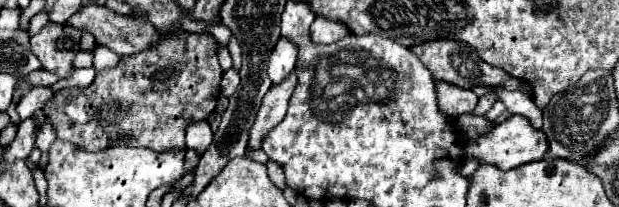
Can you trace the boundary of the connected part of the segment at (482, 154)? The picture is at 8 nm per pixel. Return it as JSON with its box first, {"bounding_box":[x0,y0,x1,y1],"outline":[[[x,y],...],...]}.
{"bounding_box":[466,114,548,170],"outline":[[[514,114],[506,122],[498,124],[486,136],[466,140],[466,160],[478,160],[480,164],[498,166],[500,170],[510,170],[510,168],[518,168],[518,166],[534,162],[534,160],[542,160],[546,152],[548,152],[548,142],[546,142],[544,132],[534,130],[530,126],[530,122],[518,114]]]}

